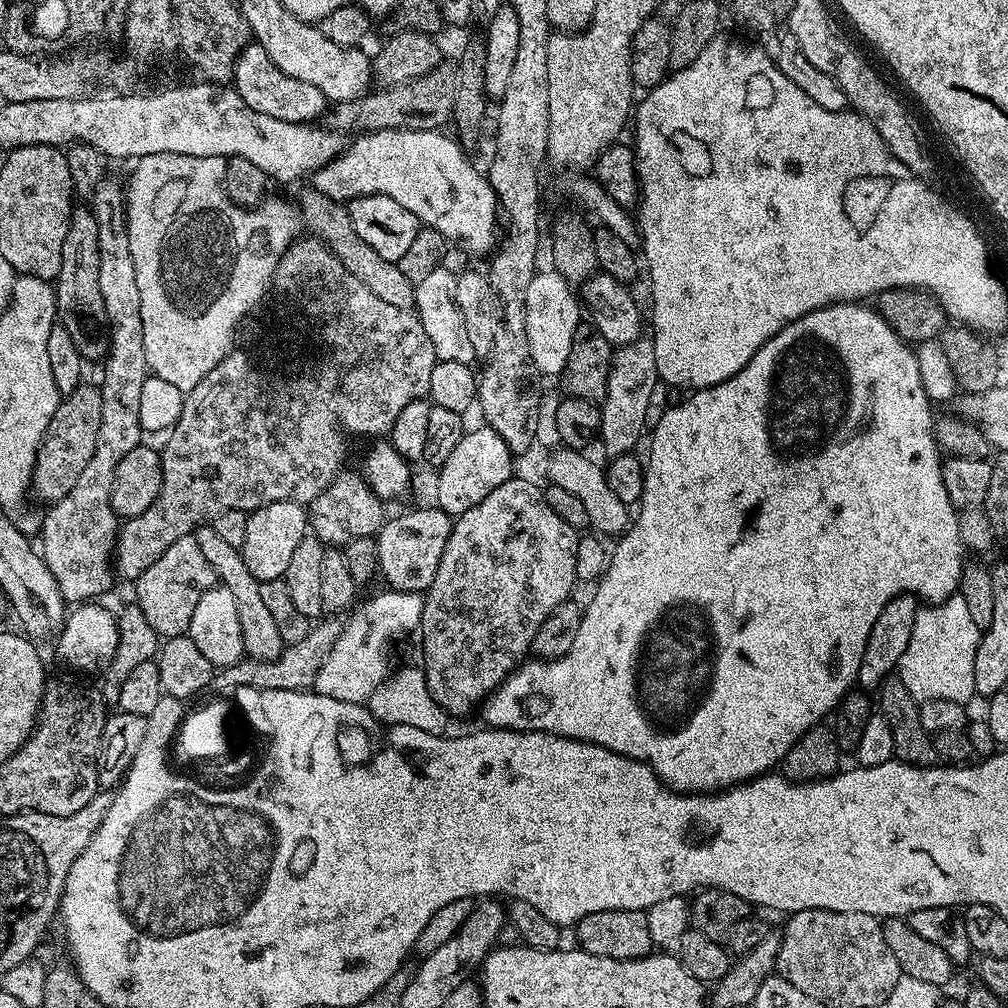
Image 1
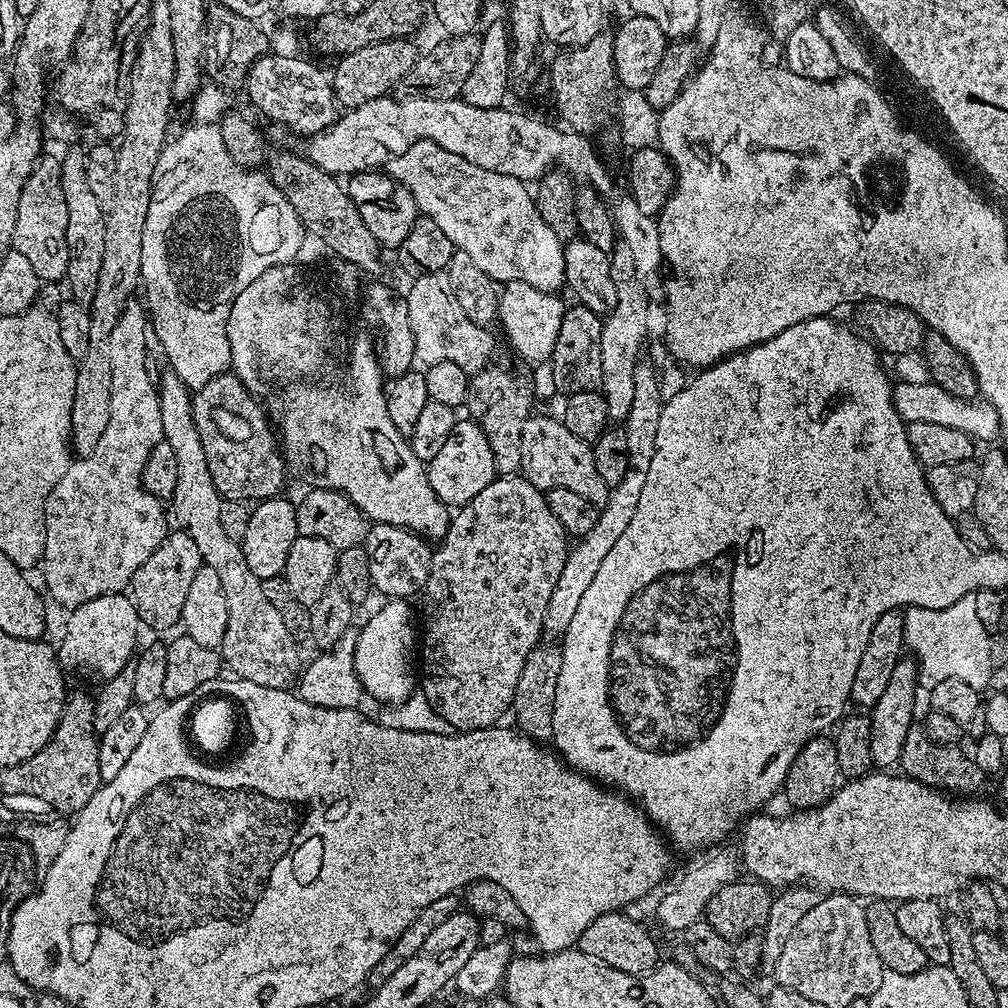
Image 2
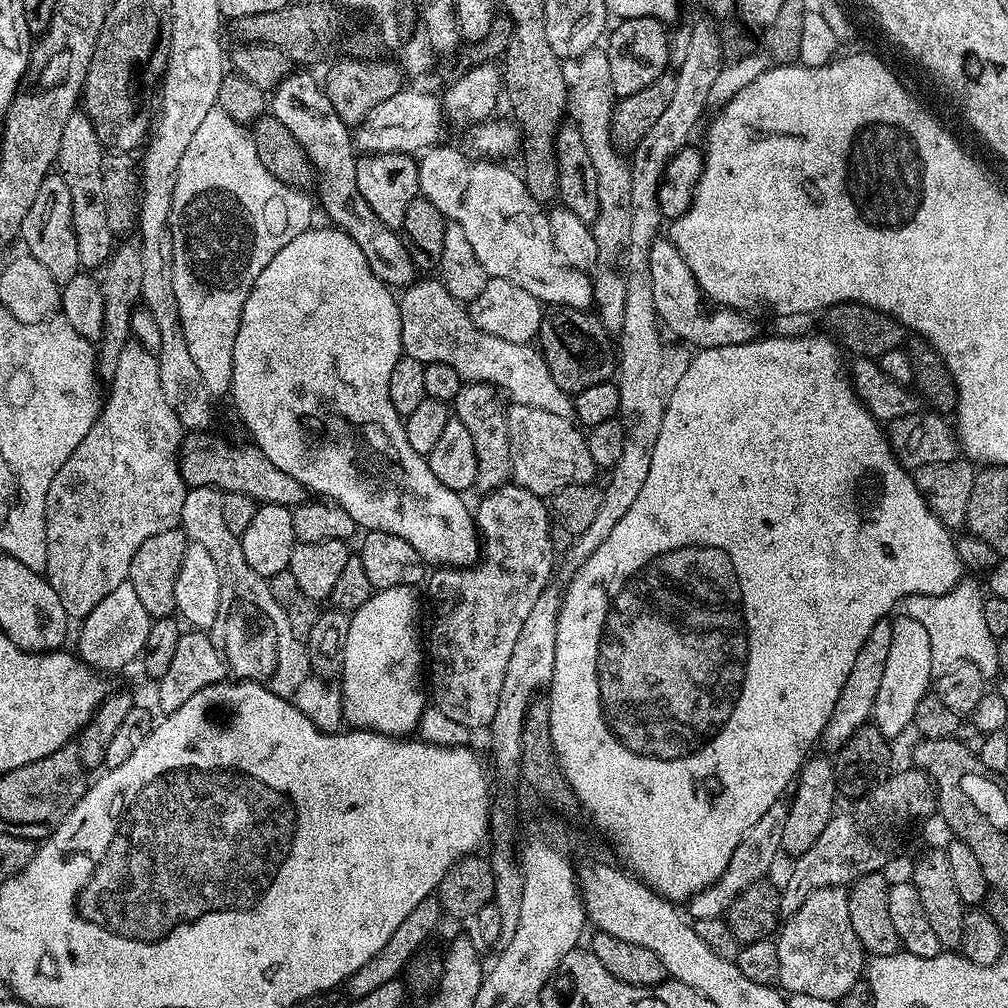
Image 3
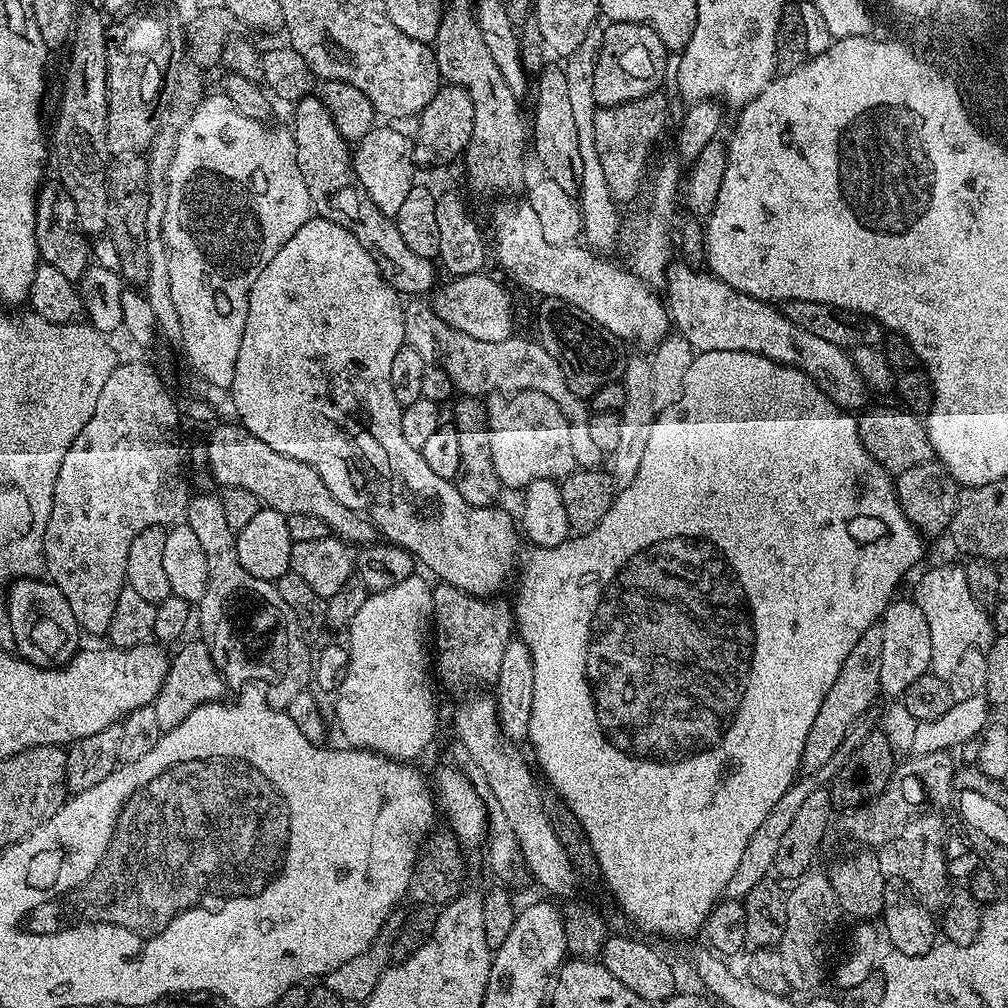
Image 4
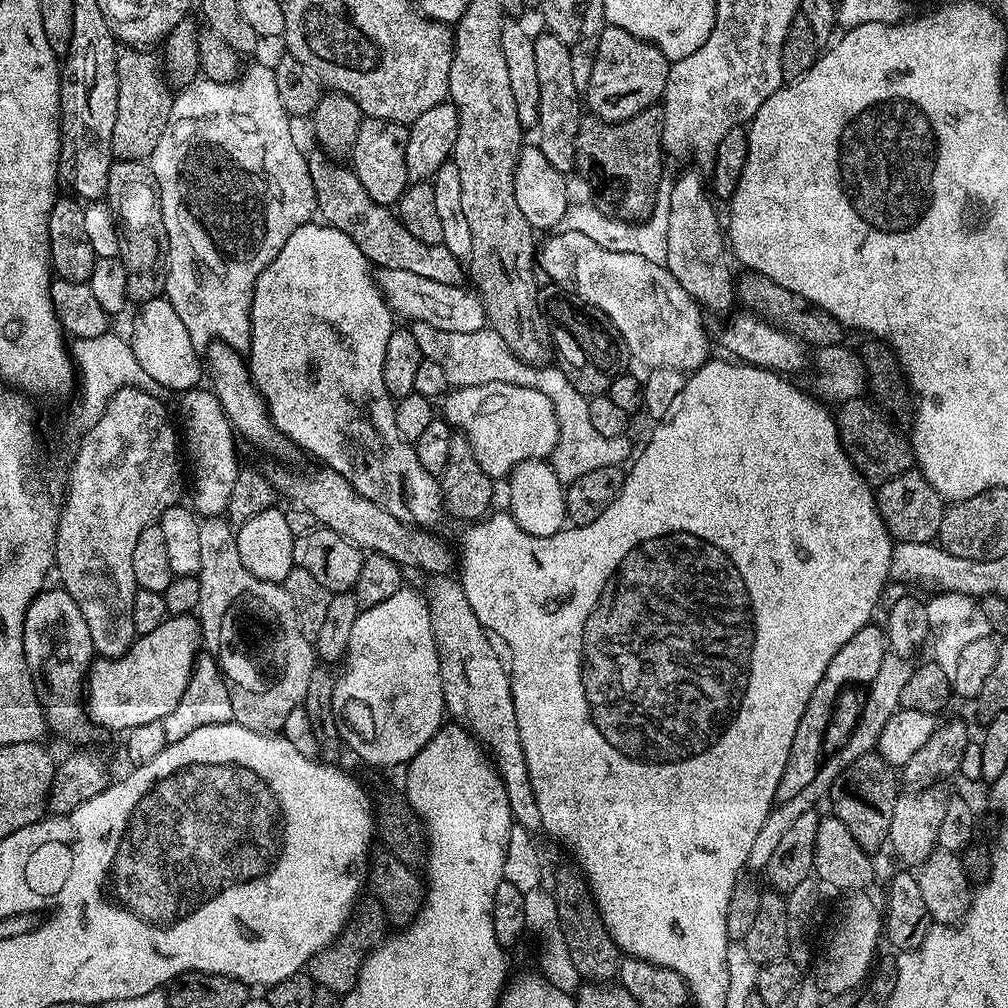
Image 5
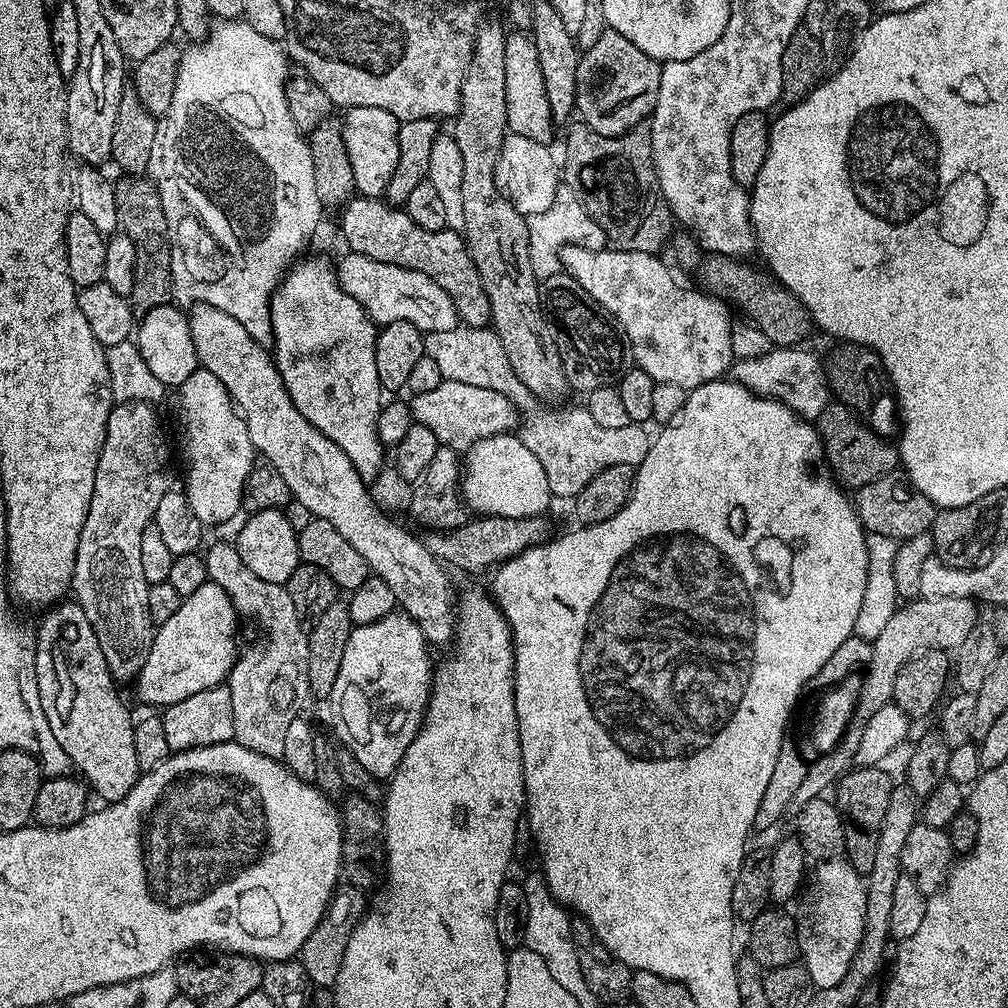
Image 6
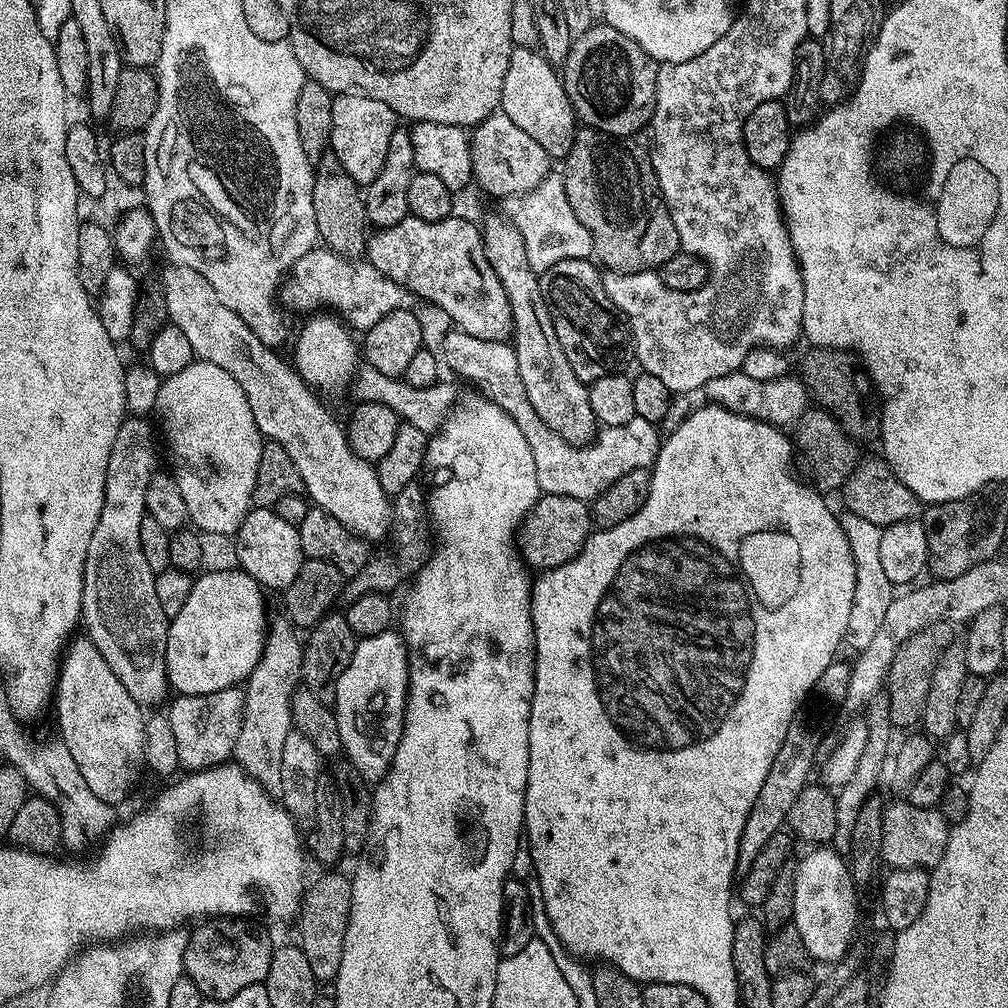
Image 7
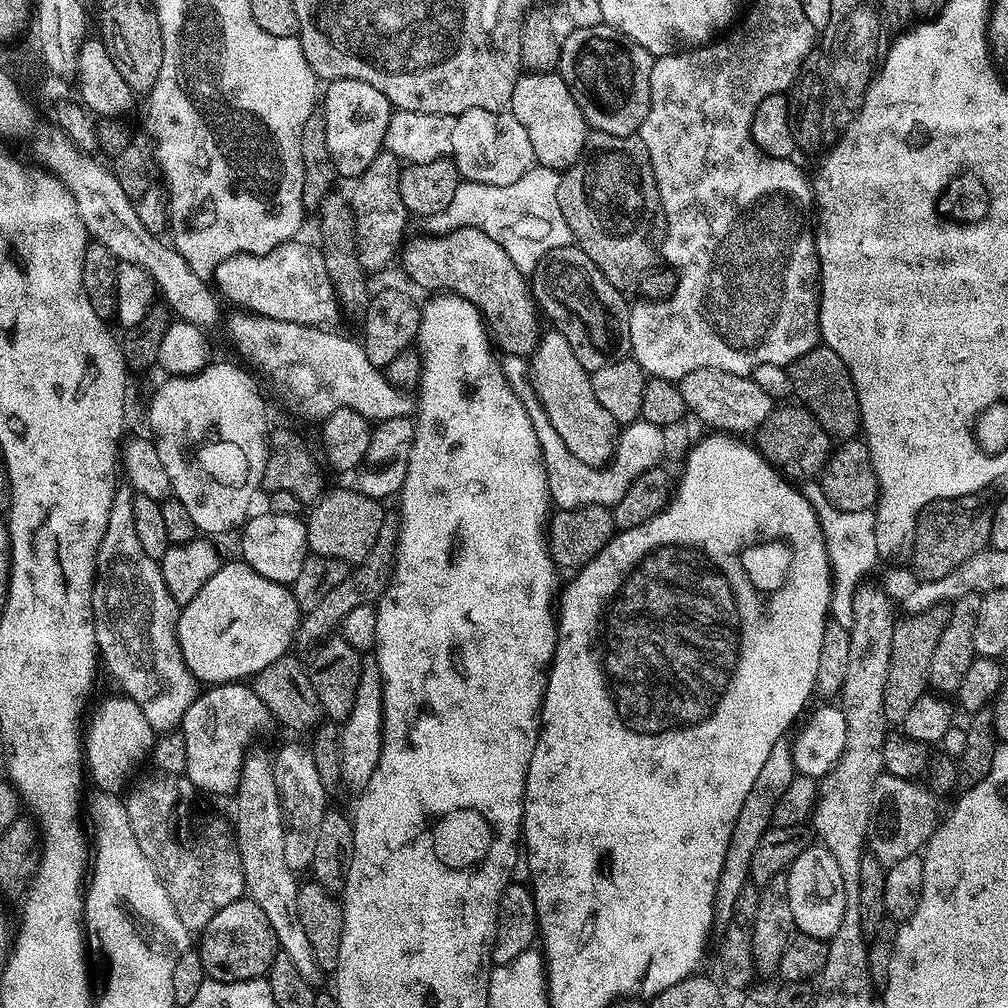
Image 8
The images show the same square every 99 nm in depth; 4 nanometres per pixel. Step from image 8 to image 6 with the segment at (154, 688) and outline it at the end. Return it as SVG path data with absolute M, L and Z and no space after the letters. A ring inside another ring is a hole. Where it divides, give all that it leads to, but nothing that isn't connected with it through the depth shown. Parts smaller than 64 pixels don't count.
M133 398L117 403L112 409L110 418L106 422L106 438L102 446L102 454L98 458L98 466L94 474L94 494L90 498L90 506L86 514L86 522L82 526L82 534L78 538L78 550L74 558L74 574L72 575L71 591L74 593L75 603L79 604L86 614L86 618L90 618L90 626L94 626L94 634L98 634L98 646L102 646L102 658L106 658L106 666L112 671L113 677L117 681L128 680L135 681L136 676L142 670L142 666L146 662L146 654L150 654L150 646L152 645L152 637L154 635L154 625L151 620L150 610L147 608L147 592L149 584L142 574L141 561L141 543L142 530L146 530L146 526L152 523L154 518L154 510L158 510L158 502L162 502L162 498L170 490L168 484L168 444L164 441L164 428L160 425L160 420L156 417L156 412L144 400Z

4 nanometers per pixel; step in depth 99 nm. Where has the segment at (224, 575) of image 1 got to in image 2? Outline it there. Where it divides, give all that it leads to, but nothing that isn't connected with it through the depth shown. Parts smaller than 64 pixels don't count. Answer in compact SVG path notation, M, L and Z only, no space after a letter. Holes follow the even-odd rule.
M164 370L158 379L158 395L164 440L177 452L178 460L177 486L170 497L171 515L175 523L177 520L180 523L177 525L182 526L190 538L194 538L201 561L207 567L218 570L218 578L222 578L222 588L226 590L228 622L222 645L223 663L227 667L229 664L241 680L258 682L258 686L267 688L291 689L302 671L302 659L296 649L297 637L286 630L282 614L278 614L270 598L266 598L264 581L256 577L250 566L246 566L240 541L228 537L222 526L222 493L212 479L210 466L206 462L206 450L202 450L202 438L198 434L198 426L194 424L193 393L176 372Z

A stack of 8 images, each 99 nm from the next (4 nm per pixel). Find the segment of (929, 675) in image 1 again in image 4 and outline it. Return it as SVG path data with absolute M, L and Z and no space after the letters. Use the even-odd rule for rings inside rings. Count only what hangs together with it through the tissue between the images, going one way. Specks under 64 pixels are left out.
M940 564L920 576L916 584L915 607L926 616L930 626L930 641L933 646L931 671L944 674L953 664L966 654L966 650L978 648L987 650L994 639L992 617L974 597L970 595L970 586L961 565Z

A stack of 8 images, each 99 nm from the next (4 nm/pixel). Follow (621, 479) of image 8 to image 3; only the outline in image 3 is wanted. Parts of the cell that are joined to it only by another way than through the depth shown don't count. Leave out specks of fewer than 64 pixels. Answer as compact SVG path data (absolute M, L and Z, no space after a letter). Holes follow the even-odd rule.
M419 280L403 289L398 300L403 355L423 365L446 362L446 366L454 366L454 370L458 370L461 381L491 384L505 397L512 396L512 404L529 404L551 412L571 413L569 393L563 392L558 382L554 382L539 347L506 342L506 338L486 334L472 321L469 309L461 301L455 300L450 290L446 290L443 280Z

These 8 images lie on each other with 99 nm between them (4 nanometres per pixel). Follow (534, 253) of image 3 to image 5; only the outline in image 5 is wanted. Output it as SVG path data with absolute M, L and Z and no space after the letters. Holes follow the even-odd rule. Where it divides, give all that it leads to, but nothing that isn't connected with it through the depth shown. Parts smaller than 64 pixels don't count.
M560 230L549 236L552 237L538 248L539 271L544 271L551 283L567 288L579 300L585 300L602 310L602 314L606 314L608 321L620 333L631 359L633 356L638 363L645 364L645 369L648 370L670 367L685 374L691 374L708 363L708 332L700 317L701 305L695 303L692 296L682 290L682 286L678 286L674 274L670 274L665 265L646 262L646 258L638 254L618 254L614 250L602 250L602 246L598 246L594 238L586 238L586 234Z

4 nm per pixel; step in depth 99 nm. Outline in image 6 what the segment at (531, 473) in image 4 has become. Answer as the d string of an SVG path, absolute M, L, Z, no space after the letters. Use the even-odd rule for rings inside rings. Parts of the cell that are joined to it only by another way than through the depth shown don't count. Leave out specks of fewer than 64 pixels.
M445 379L435 390L412 396L410 407L415 423L430 426L430 431L441 446L461 454L467 453L468 449L486 438L511 433L518 424L518 413L510 398L498 394L498 390L486 390L486 386L469 386L466 382Z

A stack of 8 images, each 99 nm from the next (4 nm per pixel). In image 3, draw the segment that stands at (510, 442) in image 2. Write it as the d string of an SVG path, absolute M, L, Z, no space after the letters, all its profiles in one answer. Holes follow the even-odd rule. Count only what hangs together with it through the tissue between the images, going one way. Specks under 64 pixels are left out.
M461 383L458 394L450 408L455 419L461 420L470 430L474 441L474 454L478 458L476 488L487 494L512 480L512 455L510 454L510 434L508 433L508 414L501 393L491 384Z

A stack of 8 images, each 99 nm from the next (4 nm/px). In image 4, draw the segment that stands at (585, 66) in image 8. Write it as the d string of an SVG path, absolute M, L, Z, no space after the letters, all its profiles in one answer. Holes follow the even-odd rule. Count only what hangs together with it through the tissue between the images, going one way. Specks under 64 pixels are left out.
M612 22L605 27L598 66L594 68L594 98L602 108L634 102L657 91L668 68L668 47L650 26L638 22Z

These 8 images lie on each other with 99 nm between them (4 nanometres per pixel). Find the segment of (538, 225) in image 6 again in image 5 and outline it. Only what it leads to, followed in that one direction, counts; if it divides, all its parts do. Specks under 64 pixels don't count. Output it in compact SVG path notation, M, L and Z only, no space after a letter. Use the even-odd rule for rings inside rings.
M665 174L660 178L660 185L656 191L656 204L646 219L639 222L635 220L619 220L616 216L608 216L602 210L598 210L595 203L573 203L568 213L564 215L562 225L565 232L577 232L586 234L586 238L594 238L602 250L614 250L618 254L638 254L646 258L646 262L666 265L666 234L670 227L670 190L673 177Z

